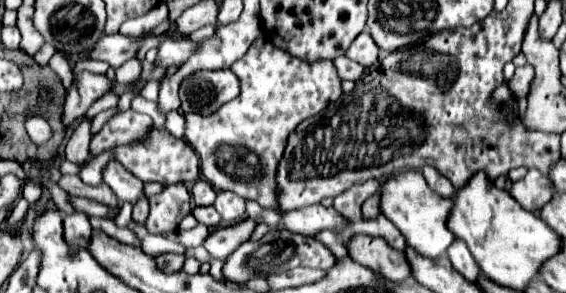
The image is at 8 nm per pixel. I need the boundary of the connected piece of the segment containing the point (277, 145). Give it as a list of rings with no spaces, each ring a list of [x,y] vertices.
[[[260,38],[236,60],[230,70],[240,80],[240,94],[216,112],[202,116],[186,112],[186,140],[200,156],[202,176],[218,190],[230,190],[252,198],[264,208],[276,206],[276,164],[284,152],[288,134],[308,116],[324,110],[342,96],[340,78],[332,60],[308,64]]]

